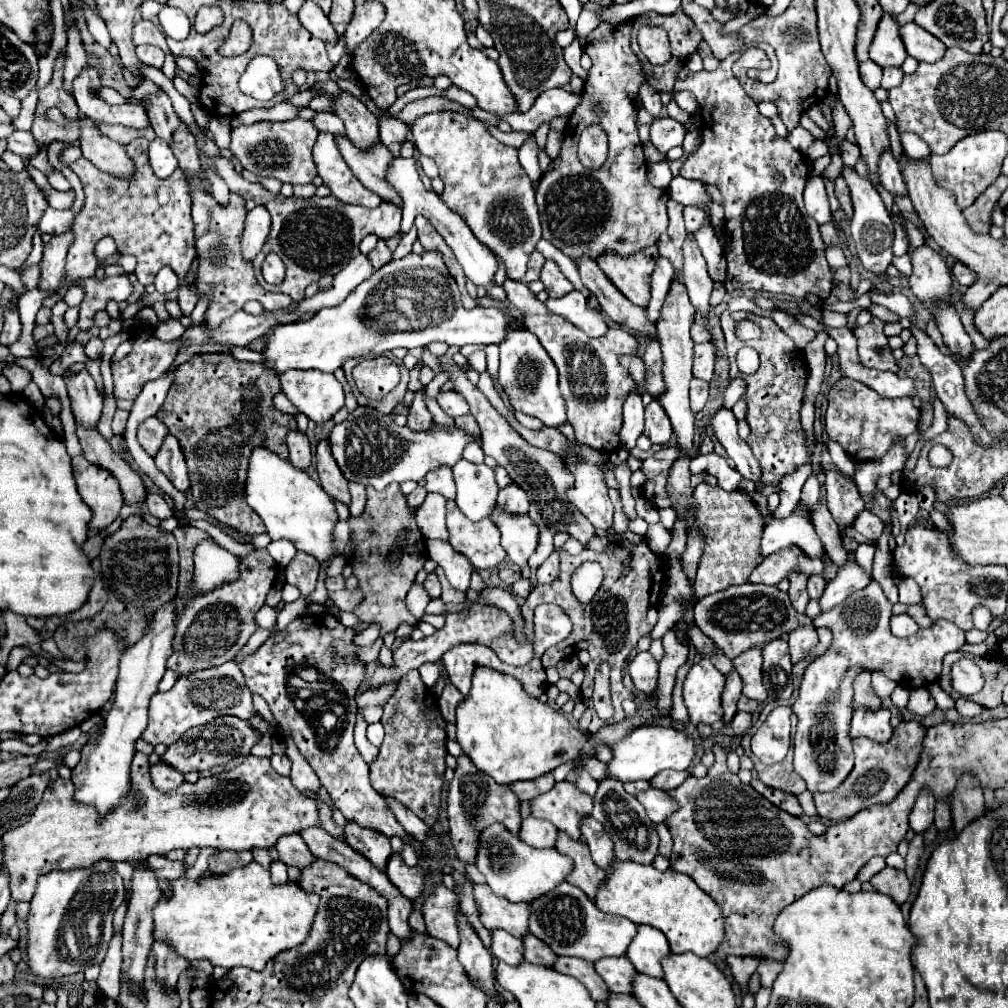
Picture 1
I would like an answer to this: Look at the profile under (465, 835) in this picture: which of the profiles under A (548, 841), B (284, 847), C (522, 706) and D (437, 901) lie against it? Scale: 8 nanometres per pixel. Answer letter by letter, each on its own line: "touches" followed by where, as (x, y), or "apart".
A: touches (520, 827)
B: apart
C: touches (484, 771)
D: apart

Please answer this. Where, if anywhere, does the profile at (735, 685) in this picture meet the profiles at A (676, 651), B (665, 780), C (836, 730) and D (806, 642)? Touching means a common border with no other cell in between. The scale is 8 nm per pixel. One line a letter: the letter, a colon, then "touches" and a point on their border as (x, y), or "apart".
A: apart
B: apart
C: apart
D: apart

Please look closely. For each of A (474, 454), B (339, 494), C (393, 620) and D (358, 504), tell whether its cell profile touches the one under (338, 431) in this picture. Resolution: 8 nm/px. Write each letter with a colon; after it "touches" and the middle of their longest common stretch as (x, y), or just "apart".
A: touches (467, 444)
B: touches (336, 461)
C: touches (384, 487)
D: touches (358, 483)

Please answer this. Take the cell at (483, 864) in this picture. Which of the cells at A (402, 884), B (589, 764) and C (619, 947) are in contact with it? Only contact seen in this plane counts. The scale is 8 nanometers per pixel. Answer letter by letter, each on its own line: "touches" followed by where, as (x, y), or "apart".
A: apart
B: apart
C: touches (547, 892)

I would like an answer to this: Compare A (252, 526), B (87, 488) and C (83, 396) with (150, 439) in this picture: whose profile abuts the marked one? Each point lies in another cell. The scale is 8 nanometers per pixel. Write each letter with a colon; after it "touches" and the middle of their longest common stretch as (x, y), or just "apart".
A: touches (163, 423)
B: apart
C: apart

